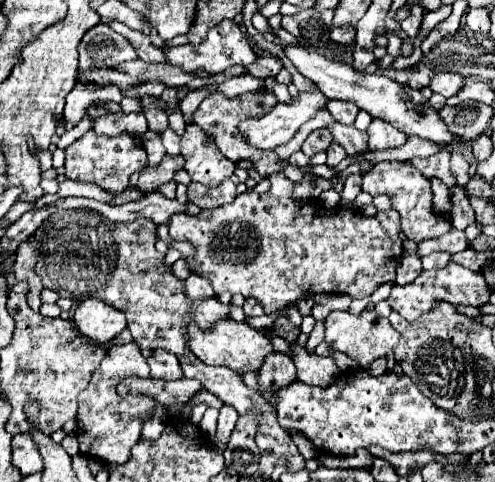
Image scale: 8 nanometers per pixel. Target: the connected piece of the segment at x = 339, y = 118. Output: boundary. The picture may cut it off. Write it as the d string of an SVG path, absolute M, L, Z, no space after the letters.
M332 100L326 104L326 108L336 118L336 122L340 122L340 124L354 124L356 114L358 114L358 108L354 104L342 102L342 100Z

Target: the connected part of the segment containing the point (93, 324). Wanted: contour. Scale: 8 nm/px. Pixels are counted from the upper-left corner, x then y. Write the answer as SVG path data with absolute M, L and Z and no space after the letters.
M94 298L80 302L72 320L76 330L96 344L114 340L126 328L126 318L122 312Z

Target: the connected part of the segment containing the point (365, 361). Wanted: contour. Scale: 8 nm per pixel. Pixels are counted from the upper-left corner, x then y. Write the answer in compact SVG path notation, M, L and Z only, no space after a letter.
M364 310L360 314L350 312L330 312L325 319L325 342L334 351L348 354L350 358L358 360L362 368L366 368L376 358L386 356L398 344L398 332L390 326L388 318L378 316L374 310Z

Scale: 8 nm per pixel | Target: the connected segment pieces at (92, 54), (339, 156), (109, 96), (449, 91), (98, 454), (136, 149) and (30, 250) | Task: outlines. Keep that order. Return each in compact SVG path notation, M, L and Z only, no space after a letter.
M96 24L86 32L80 46L80 72L94 68L108 68L118 62L136 60L138 54L134 46L120 34L116 34L108 24Z
M336 142L328 148L327 154L327 162L328 166L338 166L344 158L346 158L346 152L342 148L342 146L338 145Z
M76 82L74 90L66 96L66 108L64 108L64 118L70 124L78 124L86 110L98 102L98 100L110 100L110 102L120 102L122 96L116 96L116 92L100 92L100 90L86 90L86 86L82 86L80 82Z
M436 74L430 88L432 92L438 92L444 98L450 98L450 96L456 96L464 88L464 80L458 78L458 74Z
M128 342L124 346L110 346L106 358L94 370L88 388L78 394L76 438L80 442L80 454L88 458L96 458L104 464L126 464L128 462L130 448L140 440L142 424L148 418L148 412L156 406L156 402L146 396L122 398L116 394L118 382L130 374L136 374L142 378L148 376L148 364L140 348L134 342Z
M92 130L78 142L66 148L66 172L64 176L70 180L90 182L100 186L110 194L120 194L128 186L128 178L134 172L140 172L146 166L146 152L140 146L140 140L122 134L118 138L98 138Z
M32 236L30 240L26 240L26 242L22 242L18 246L13 272L18 282L26 282L28 284L26 300L28 300L28 306L32 306L34 312L40 310L40 304L42 304L40 292L44 288L42 282L40 282L40 278L36 276L36 272L34 271L36 262L38 262L38 242Z

